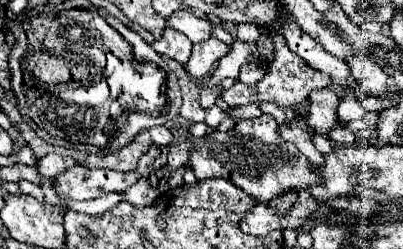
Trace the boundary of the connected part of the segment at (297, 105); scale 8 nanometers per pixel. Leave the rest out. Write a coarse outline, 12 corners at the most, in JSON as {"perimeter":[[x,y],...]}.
{"perimeter":[[278,30],[256,84],[222,92],[230,108],[274,102],[294,112],[332,78],[294,54]]}

